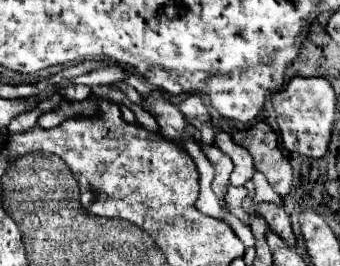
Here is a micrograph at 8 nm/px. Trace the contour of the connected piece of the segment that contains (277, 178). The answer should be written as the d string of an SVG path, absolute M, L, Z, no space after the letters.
M258 121L256 125L234 133L232 139L244 143L254 159L256 171L268 177L272 189L280 197L286 197L292 185L292 167L278 147L278 135L274 133L274 129L268 123Z

